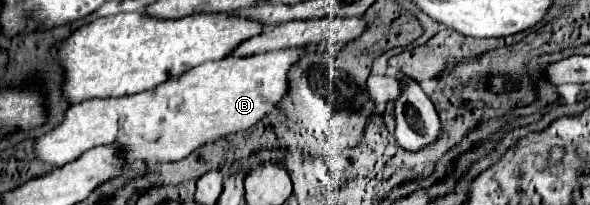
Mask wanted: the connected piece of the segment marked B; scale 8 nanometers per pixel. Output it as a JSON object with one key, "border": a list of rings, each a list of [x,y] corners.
{"border":[[[322,42],[304,48],[272,50],[244,58],[228,56],[218,62],[206,62],[200,68],[182,74],[180,78],[172,78],[156,86],[154,90],[120,98],[92,98],[74,104],[58,128],[34,142],[36,156],[48,164],[64,166],[64,162],[80,158],[86,150],[120,142],[128,154],[136,154],[140,160],[182,160],[200,146],[214,144],[216,140],[222,140],[230,134],[254,128],[264,116],[274,112],[288,92],[290,68],[304,54],[326,50],[334,54],[342,48],[344,42]]]}

